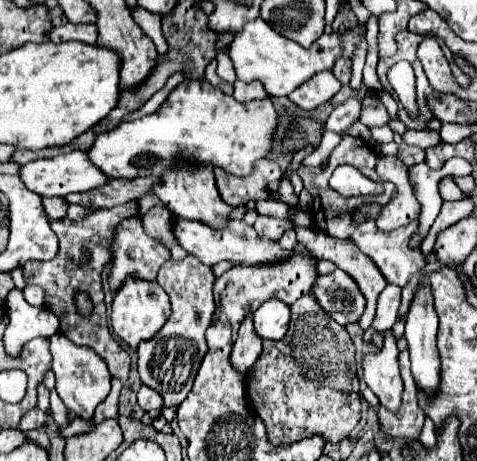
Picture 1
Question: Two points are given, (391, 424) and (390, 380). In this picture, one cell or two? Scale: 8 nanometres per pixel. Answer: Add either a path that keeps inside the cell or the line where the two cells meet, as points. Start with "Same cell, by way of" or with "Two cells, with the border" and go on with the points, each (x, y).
Two cells, with the border (381, 407), (386, 408), (390, 412), (397, 412), (402, 405), (404, 381), (399, 371), (399, 352)

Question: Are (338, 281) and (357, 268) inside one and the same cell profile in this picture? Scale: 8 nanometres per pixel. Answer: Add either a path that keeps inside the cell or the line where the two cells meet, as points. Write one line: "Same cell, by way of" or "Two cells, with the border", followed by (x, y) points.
Two cells, with the border (337, 267), (352, 276), (360, 287), (362, 294), (364, 294), (366, 305), (359, 322)

